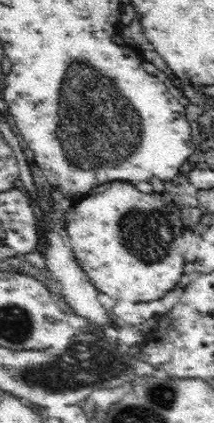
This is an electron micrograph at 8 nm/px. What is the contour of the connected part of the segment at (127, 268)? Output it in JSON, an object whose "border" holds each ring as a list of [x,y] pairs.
{"border":[[[114,181],[95,185],[90,193],[74,203],[72,211],[64,214],[68,239],[76,255],[79,267],[96,286],[99,292],[106,293],[114,300],[130,302],[154,301],[177,287],[182,275],[182,233],[188,230],[181,218],[177,205],[166,205],[158,193],[142,193],[130,181]]]}

